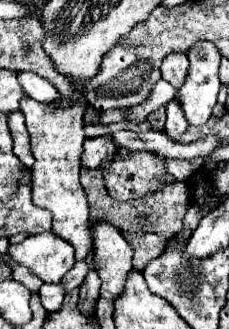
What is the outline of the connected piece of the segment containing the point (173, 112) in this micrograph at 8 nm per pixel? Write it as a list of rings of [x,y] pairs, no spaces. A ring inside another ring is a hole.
[[[171,99],[167,105],[167,133],[181,135],[187,129],[187,119],[183,115],[183,107],[179,107],[179,99]]]

